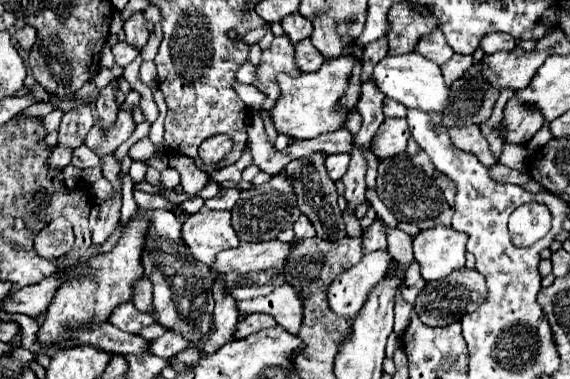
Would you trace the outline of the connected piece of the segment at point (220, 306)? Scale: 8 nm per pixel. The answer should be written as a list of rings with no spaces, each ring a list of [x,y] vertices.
[[[213,288],[213,298],[215,298],[215,310],[213,310],[213,326],[215,330],[211,332],[211,338],[205,342],[203,352],[215,354],[217,348],[221,348],[227,340],[233,338],[235,324],[239,320],[239,314],[235,312],[235,300],[223,292],[223,288]]]

